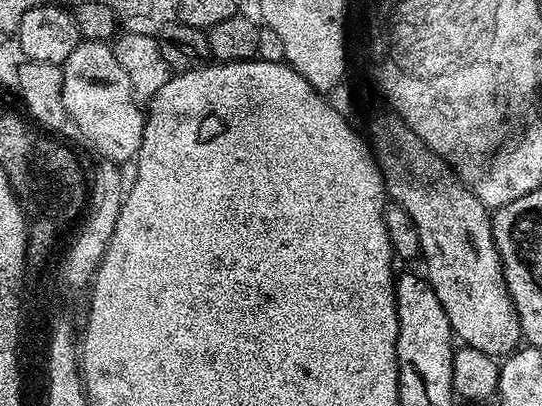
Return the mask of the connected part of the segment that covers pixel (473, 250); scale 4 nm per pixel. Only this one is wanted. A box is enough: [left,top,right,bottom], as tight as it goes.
[367,112,522,360]

